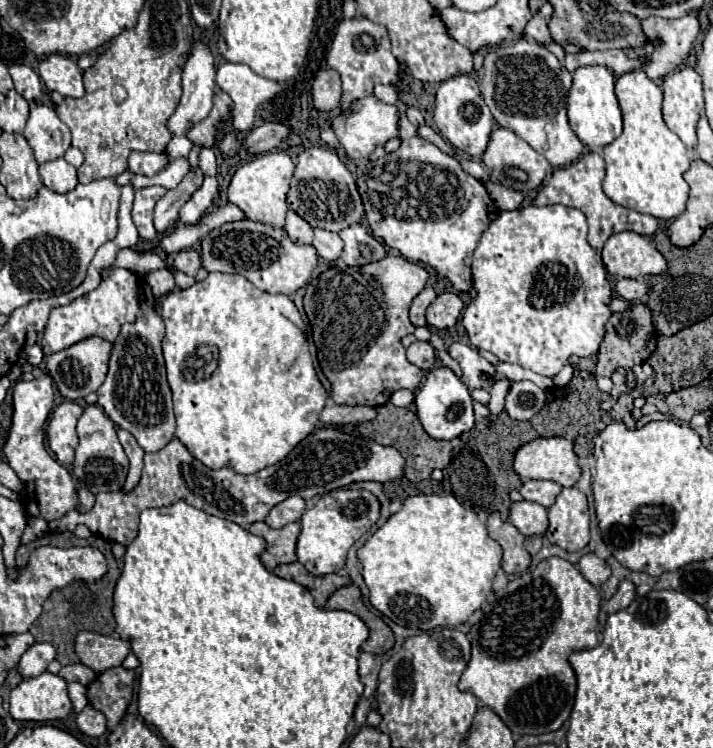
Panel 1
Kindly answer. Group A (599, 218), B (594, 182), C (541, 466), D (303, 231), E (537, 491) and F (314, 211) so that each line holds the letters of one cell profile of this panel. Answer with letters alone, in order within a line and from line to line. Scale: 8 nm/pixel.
A B
C
D
E
F

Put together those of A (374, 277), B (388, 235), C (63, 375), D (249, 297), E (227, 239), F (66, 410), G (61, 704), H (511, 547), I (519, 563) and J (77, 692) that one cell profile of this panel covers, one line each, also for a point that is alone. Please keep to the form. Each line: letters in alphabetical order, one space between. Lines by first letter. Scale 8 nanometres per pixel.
A
B
C
D
E
F
G
H I
J

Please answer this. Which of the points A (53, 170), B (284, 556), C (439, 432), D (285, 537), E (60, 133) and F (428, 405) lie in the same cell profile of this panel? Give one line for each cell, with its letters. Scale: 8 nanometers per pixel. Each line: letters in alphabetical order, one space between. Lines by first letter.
A
B D
C F
E

